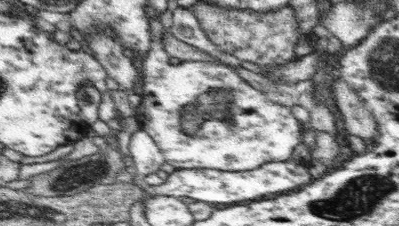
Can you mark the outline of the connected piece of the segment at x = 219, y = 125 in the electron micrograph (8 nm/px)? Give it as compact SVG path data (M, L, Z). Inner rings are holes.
M154 20L151 23L151 34L153 41L151 42L150 50L147 52L147 57L142 62L142 74L143 74L143 88L142 88L142 100L141 104L137 107L138 115L140 119L141 128L146 131L153 139L156 145L160 147L162 155L164 155L165 162L171 164L176 169L205 169L212 168L219 171L247 171L254 170L261 166L261 164L269 163L272 161L287 161L292 156L294 148L301 142L301 126L299 120L293 115L291 107L282 105L276 101L276 98L257 90L254 87L250 87L240 75L235 71L234 67L215 62L192 61L181 62L179 64L171 64L169 60L169 54L164 50L162 45L162 34L164 33L164 27L156 23Z

